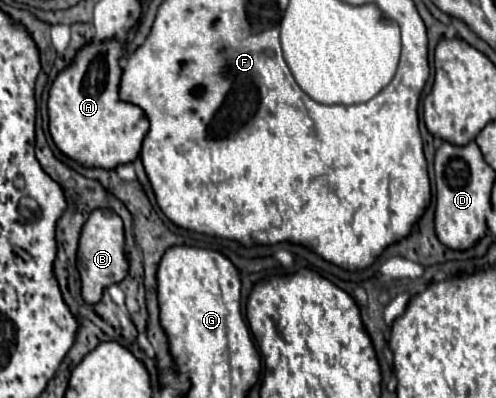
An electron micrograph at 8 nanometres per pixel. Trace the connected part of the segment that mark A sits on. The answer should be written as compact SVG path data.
M108 38L106 42L90 42L84 44L78 54L74 56L72 64L66 66L54 80L49 91L48 116L49 132L52 134L54 144L70 158L78 160L84 166L94 168L116 168L126 162L134 162L140 154L142 140L148 132L148 118L142 114L140 106L134 106L130 102L122 102L118 96L118 86L122 78L120 68L120 54L124 52L126 40L120 38Z

